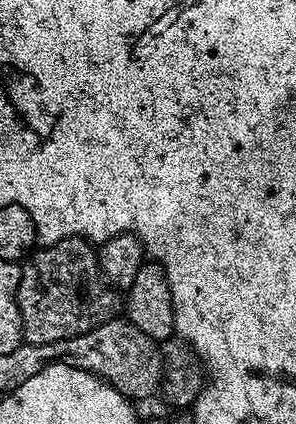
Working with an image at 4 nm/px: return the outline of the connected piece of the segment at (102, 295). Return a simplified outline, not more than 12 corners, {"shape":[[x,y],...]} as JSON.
{"shape":[[65,237],[21,265],[24,344],[59,343],[123,305],[97,249]]}

